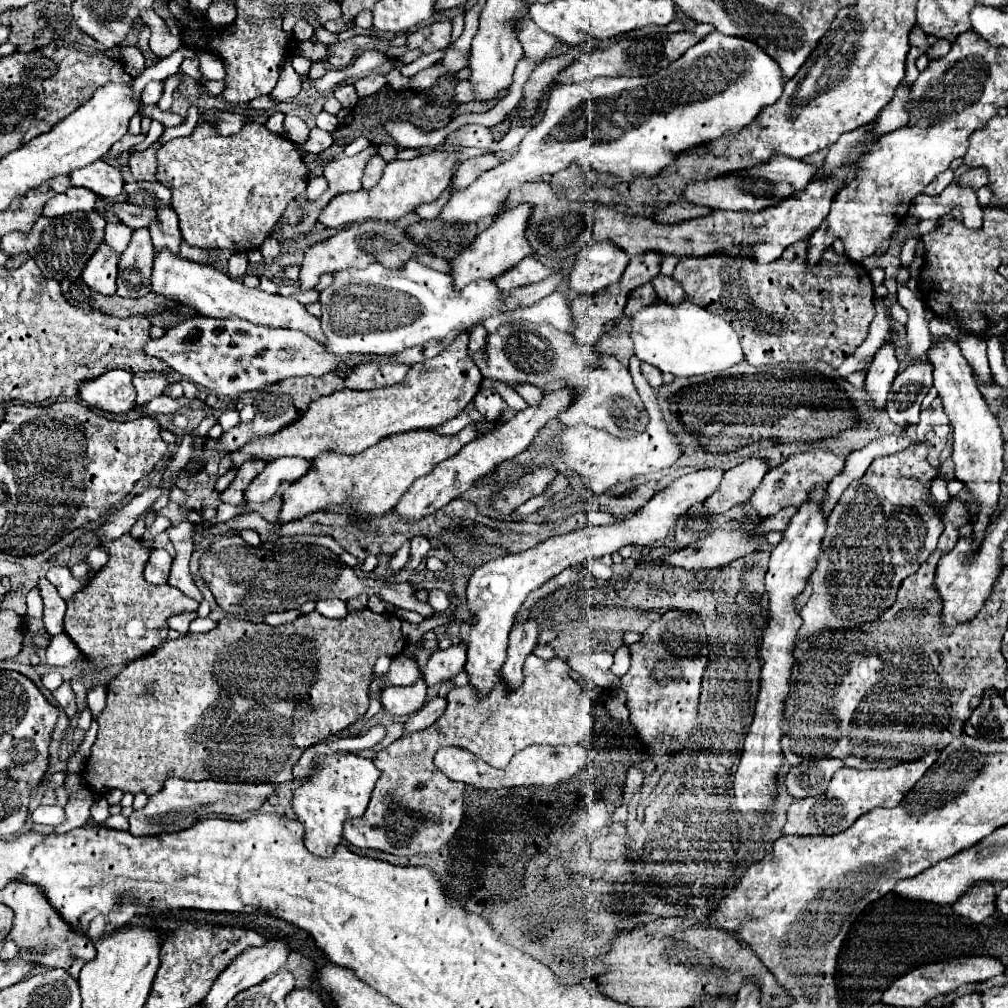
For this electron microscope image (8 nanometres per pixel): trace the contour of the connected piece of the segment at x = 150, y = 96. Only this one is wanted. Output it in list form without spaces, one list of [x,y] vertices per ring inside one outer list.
[[[152,80],[142,90],[142,104],[156,104],[160,100],[160,96],[162,96],[162,84]]]

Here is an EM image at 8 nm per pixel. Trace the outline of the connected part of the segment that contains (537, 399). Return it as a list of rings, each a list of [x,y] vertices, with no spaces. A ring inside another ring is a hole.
[[[518,386],[516,392],[518,392],[530,406],[538,406],[538,404],[542,402],[542,398],[544,398],[542,390],[536,388],[536,386]]]

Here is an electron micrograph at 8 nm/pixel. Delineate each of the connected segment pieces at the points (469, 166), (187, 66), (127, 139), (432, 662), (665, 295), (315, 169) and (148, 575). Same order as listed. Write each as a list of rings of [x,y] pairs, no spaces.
[[[484,154],[484,156],[464,160],[456,172],[454,190],[462,190],[462,188],[470,186],[470,182],[474,182],[482,172],[486,172],[498,164],[500,164],[500,154]]]
[[[184,58],[184,62],[182,62],[180,70],[182,70],[184,74],[190,74],[190,78],[194,78],[198,86],[202,86],[202,80],[200,80],[200,72],[198,72],[198,60],[192,60],[192,58]]]
[[[126,132],[126,134],[124,134],[124,136],[122,136],[122,138],[120,138],[112,148],[110,148],[110,156],[118,156],[118,154],[130,150],[132,146],[140,144],[144,138],[146,138],[144,132],[140,132],[140,134],[130,134],[130,132]]]
[[[456,644],[446,650],[438,650],[430,656],[426,670],[424,670],[424,680],[428,686],[440,684],[442,680],[454,678],[458,672],[462,672],[466,666],[466,646]]]
[[[658,274],[654,280],[652,280],[652,286],[658,294],[660,300],[668,302],[668,304],[676,304],[680,300],[684,300],[684,290],[678,282],[674,282],[672,276],[664,276],[664,274]]]
[[[306,154],[306,156],[304,156],[304,162],[306,162],[306,166],[308,166],[310,178],[314,178],[314,176],[322,176],[324,166],[328,164],[328,158],[326,158],[324,154]]]
[[[154,550],[146,562],[144,578],[150,584],[166,584],[166,574],[170,570],[172,556],[166,550]]]

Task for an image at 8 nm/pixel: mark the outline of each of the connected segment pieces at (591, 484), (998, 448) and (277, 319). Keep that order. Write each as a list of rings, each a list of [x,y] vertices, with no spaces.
[[[636,356],[630,358],[630,364],[628,364],[628,370],[632,374],[632,380],[634,380],[634,386],[646,406],[646,412],[650,416],[650,422],[648,422],[648,428],[638,434],[638,438],[628,438],[628,440],[618,440],[602,430],[594,430],[586,424],[580,424],[580,426],[574,426],[574,428],[564,428],[560,430],[552,440],[550,444],[556,448],[556,452],[560,454],[562,462],[566,464],[568,470],[572,470],[574,474],[580,476],[582,480],[582,486],[592,490],[594,494],[602,494],[606,490],[610,490],[614,484],[620,484],[620,482],[626,482],[626,480],[632,480],[636,476],[642,476],[642,474],[648,474],[648,472],[656,472],[660,468],[666,468],[666,466],[672,466],[680,454],[682,454],[682,448],[676,440],[676,436],[672,436],[666,428],[666,424],[662,422],[662,414],[660,414],[660,408],[658,408],[658,400],[656,400],[656,392],[654,388],[646,382],[646,378],[642,376],[640,372],[640,360]]]
[[[940,338],[930,346],[926,352],[928,362],[934,366],[934,388],[938,390],[938,398],[942,400],[944,412],[950,418],[950,424],[954,428],[952,434],[952,460],[956,464],[956,478],[966,484],[966,488],[974,494],[974,498],[980,504],[976,522],[974,522],[974,542],[978,544],[984,536],[984,530],[990,522],[990,516],[996,510],[998,494],[1000,494],[1000,474],[1004,470],[1002,462],[1002,432],[996,422],[996,416],[988,410],[978,384],[974,380],[974,372],[966,358],[962,356],[958,342],[952,342],[950,338]]]
[[[168,248],[154,252],[150,290],[168,300],[186,304],[204,316],[214,316],[214,318],[232,318],[234,316],[234,318],[250,320],[254,324],[300,330],[300,332],[308,334],[310,338],[324,342],[324,334],[320,330],[320,320],[314,318],[312,314],[308,314],[308,310],[294,298],[266,294],[260,288],[246,288],[240,280],[230,278],[228,274],[216,270],[214,266],[182,258],[180,254],[170,252]]]

